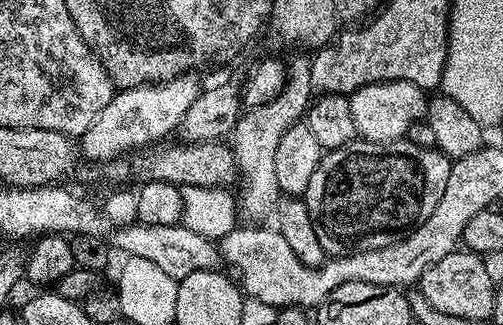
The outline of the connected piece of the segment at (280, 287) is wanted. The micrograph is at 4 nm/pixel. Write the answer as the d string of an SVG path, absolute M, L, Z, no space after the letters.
M247 225L251 227L240 226L238 229L229 231L221 241L221 255L229 262L239 267L239 279L242 290L248 296L257 301L265 301L265 305L273 305L276 309L284 307L298 307L300 309L315 309L319 304L329 297L333 289L345 285L349 281L365 281L373 285L382 287L395 287L399 282L405 279L405 261L410 259L413 252L412 244L404 241L394 243L391 247L383 247L380 251L359 251L356 255L345 255L342 257L331 257L324 262L321 267L307 267L299 260L297 253L289 249L285 237L277 229L272 229L267 225Z

